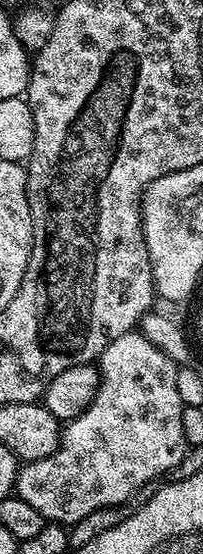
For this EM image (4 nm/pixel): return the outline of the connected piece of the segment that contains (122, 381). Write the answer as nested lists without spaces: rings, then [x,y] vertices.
[[[130,332],[119,336],[119,340],[111,340],[99,359],[101,383],[91,404],[79,416],[64,423],[61,443],[51,456],[24,463],[18,469],[16,497],[27,500],[27,504],[50,523],[72,524],[83,520],[83,516],[91,516],[91,512],[99,508],[119,508],[148,482],[164,479],[181,463],[187,449],[183,434],[184,406],[175,385],[178,369],[178,363],[172,362],[140,332]]]

